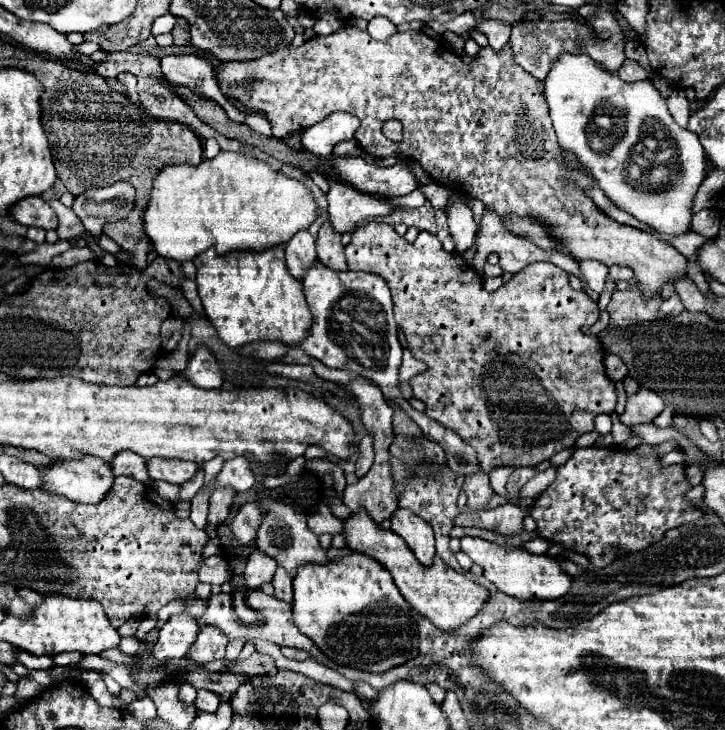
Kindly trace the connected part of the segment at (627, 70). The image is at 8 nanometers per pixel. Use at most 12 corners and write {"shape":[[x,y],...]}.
{"shape":[[635,60],[619,70],[623,82],[645,80],[647,74]]}

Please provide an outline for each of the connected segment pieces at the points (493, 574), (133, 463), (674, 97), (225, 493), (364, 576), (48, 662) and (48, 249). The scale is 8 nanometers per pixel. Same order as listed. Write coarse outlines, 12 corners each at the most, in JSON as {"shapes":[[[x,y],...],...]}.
{"shapes":[[[461,538],[485,578],[517,600],[557,600],[571,576],[547,556]],[[121,452],[111,462],[117,476],[141,484],[151,482],[147,460],[135,452]],[[677,88],[667,98],[669,112],[679,126],[691,116],[685,90]],[[233,488],[211,494],[209,522],[221,524],[233,508]],[[353,552],[297,570],[293,620],[335,664],[419,654],[391,574]],[[19,652],[21,664],[29,670],[51,670],[49,656]],[[68,241],[44,242],[20,255],[18,263],[49,267],[51,259],[68,250]]]}

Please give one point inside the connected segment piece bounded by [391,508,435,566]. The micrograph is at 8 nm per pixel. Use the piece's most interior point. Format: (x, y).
(415, 531)

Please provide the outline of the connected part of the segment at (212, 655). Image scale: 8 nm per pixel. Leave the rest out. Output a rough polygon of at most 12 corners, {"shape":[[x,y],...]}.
{"shape":[[203,626],[187,658],[197,664],[223,660],[227,638]]}

